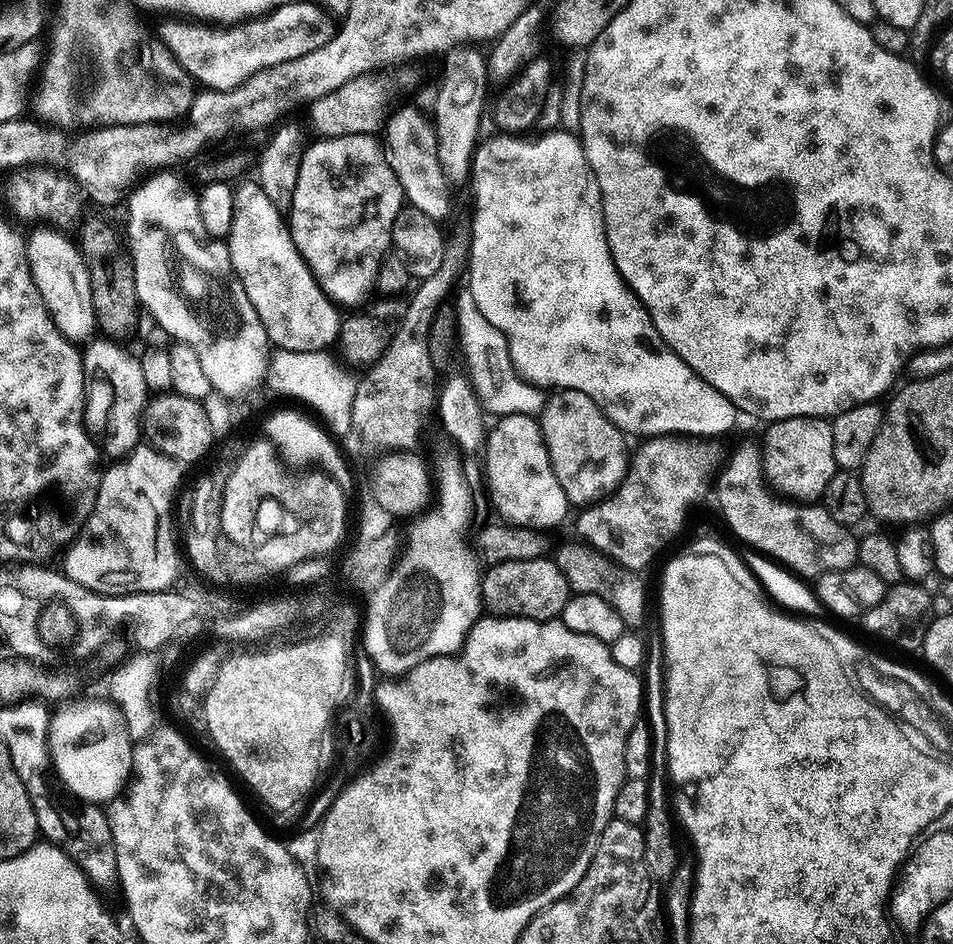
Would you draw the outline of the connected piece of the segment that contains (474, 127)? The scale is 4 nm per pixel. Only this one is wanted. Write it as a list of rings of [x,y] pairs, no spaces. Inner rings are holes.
[[[461,46],[447,53],[443,57],[444,77],[439,77],[438,80],[438,106],[434,111],[438,162],[452,186],[469,183],[472,175],[472,156],[482,136],[480,123],[483,122],[484,116],[486,120],[486,105],[489,103],[490,68],[486,63],[486,56],[484,60],[483,54],[472,48],[475,47]]]

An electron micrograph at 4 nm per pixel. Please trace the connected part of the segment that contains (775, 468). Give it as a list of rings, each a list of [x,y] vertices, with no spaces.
[[[799,416],[798,418],[786,418],[767,425],[762,439],[762,451],[764,454],[764,474],[767,483],[779,495],[793,502],[816,502],[821,499],[830,486],[830,478],[834,478],[837,472],[836,459],[834,458],[834,434],[832,425],[827,419],[813,418],[811,416]]]

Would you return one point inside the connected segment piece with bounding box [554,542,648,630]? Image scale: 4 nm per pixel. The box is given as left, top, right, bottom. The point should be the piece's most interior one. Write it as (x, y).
(586, 572)

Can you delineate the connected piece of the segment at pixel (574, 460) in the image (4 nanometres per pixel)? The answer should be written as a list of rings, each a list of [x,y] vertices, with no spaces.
[[[578,390],[557,391],[547,397],[538,423],[558,486],[562,486],[569,505],[591,506],[615,492],[628,472],[630,448],[624,445],[625,433],[606,418],[593,400]]]

